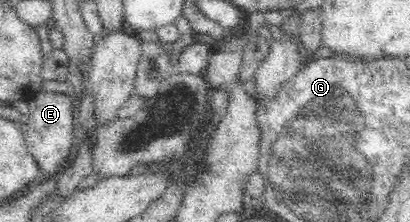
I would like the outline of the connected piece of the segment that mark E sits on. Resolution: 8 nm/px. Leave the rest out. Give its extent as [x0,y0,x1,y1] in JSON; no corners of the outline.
[25,90,73,176]

